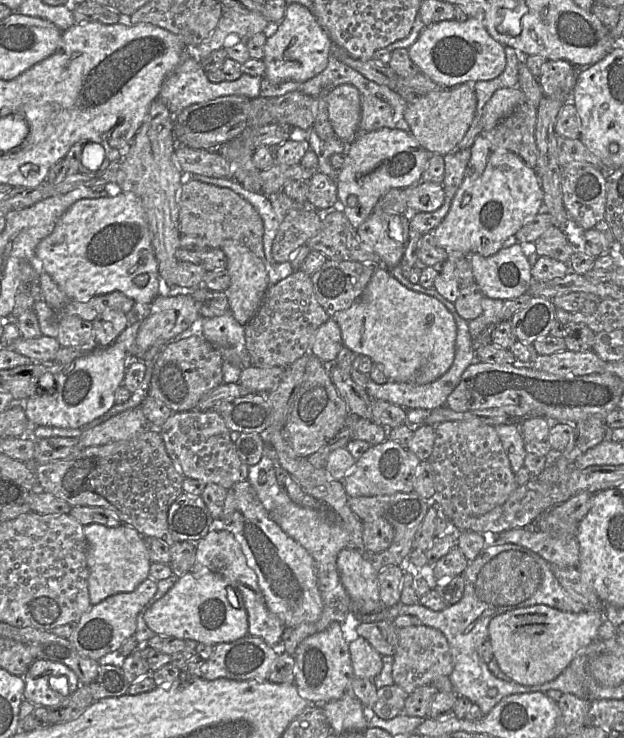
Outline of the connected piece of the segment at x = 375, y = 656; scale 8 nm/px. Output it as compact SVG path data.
M360 636L349 643L349 651L355 677L373 681L382 670L382 655Z

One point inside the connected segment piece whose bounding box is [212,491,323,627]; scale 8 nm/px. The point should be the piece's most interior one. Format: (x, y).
(286, 573)

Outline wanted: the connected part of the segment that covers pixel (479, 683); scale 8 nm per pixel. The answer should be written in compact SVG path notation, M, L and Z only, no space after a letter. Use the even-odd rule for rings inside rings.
M485 532L485 533L481 533L481 534L483 534L485 537L486 546L480 551L480 553L477 555L477 557L467 565L466 569L461 574L464 578L465 589L464 589L463 597L461 598L461 600L459 602L457 602L456 604L450 605L450 606L446 606L441 611L433 611L433 610L431 610L431 609L429 609L429 608L419 604L419 603L415 604L415 605L405 605L405 604L402 604L401 602L399 602L397 604L397 608L398 608L398 613L400 615L414 616L421 622L422 625L435 628L435 629L441 631L445 635L445 637L448 640L451 654L452 654L452 658L453 658L453 671L450 674L449 679L450 679L451 683L453 684L454 691L458 694L458 696L461 696L461 695L465 696L472 703L477 704L480 707L483 714L487 715L491 711L491 709L494 706L496 706L503 698L508 697L508 696L513 695L513 694L527 693L528 687L532 688L532 686L524 686L524 685L518 684L512 680L502 680L502 679L497 678L496 676L494 676L490 672L487 664L480 658L480 656L478 654L478 649L484 641L489 640L488 626L489 626L490 621L495 616L503 614L505 612L519 609L519 608L526 608L526 607L530 607L530 606L534 606L534 605L540 605L540 604L547 605L547 606L550 606L552 608L555 608L555 609L558 609L561 611L572 612L572 613L582 612L582 611L584 611L584 607L580 602L574 600L569 595L569 593L561 586L561 584L558 582L557 578L555 577L555 575L552 571L552 565L548 561L546 561L544 558L542 558L541 556L539 556L535 552L533 552L525 547L522 547L522 546L519 546L516 544L497 544L497 543L495 543L495 536L496 535L492 534L491 532Z

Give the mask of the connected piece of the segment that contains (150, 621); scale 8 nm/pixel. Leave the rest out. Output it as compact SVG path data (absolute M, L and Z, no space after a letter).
M189 571L178 578L168 592L146 610L144 620L158 635L194 640L212 646L234 642L248 635L248 615L241 592L229 580L212 571Z

